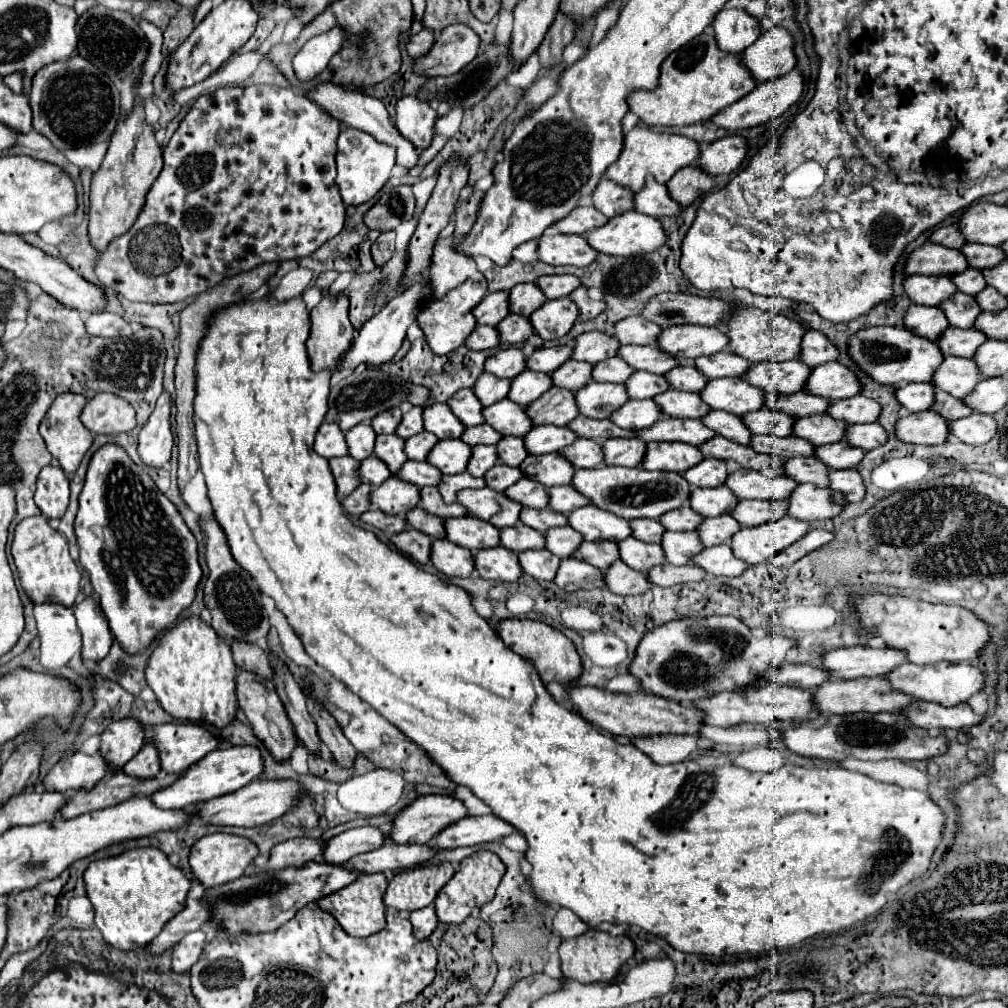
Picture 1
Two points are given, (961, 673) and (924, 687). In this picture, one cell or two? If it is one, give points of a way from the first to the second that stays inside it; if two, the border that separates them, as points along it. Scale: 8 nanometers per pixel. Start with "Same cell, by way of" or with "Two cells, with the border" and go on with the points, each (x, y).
Same cell, by way of (942, 675)

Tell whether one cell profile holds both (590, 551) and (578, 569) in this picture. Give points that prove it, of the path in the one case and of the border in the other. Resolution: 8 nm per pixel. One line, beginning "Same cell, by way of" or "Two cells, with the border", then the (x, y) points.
Two cells, with the border (573, 557), (578, 560), (585, 560), (588, 564), (593, 564), (596, 568), (605, 571)

